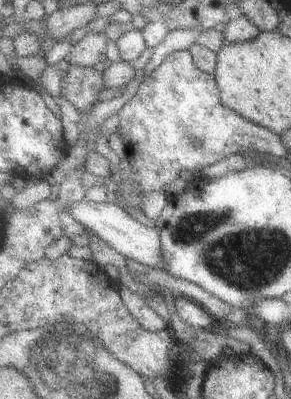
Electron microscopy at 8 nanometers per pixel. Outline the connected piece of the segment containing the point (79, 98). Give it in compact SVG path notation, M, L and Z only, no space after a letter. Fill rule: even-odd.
M69 64L62 77L62 95L82 115L86 116L92 105L98 103L97 97L105 88L103 72L93 66L76 66Z

